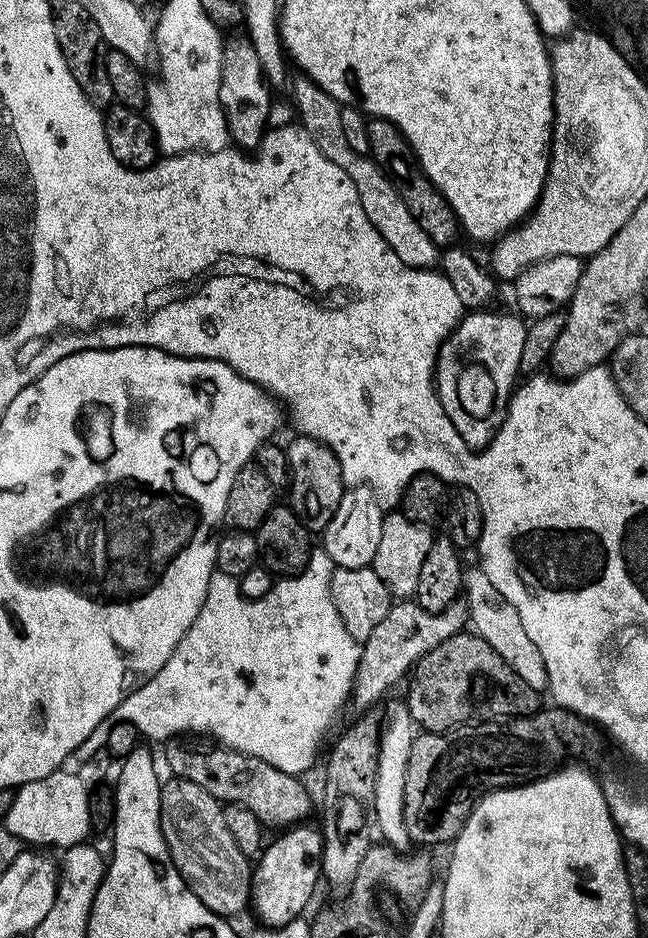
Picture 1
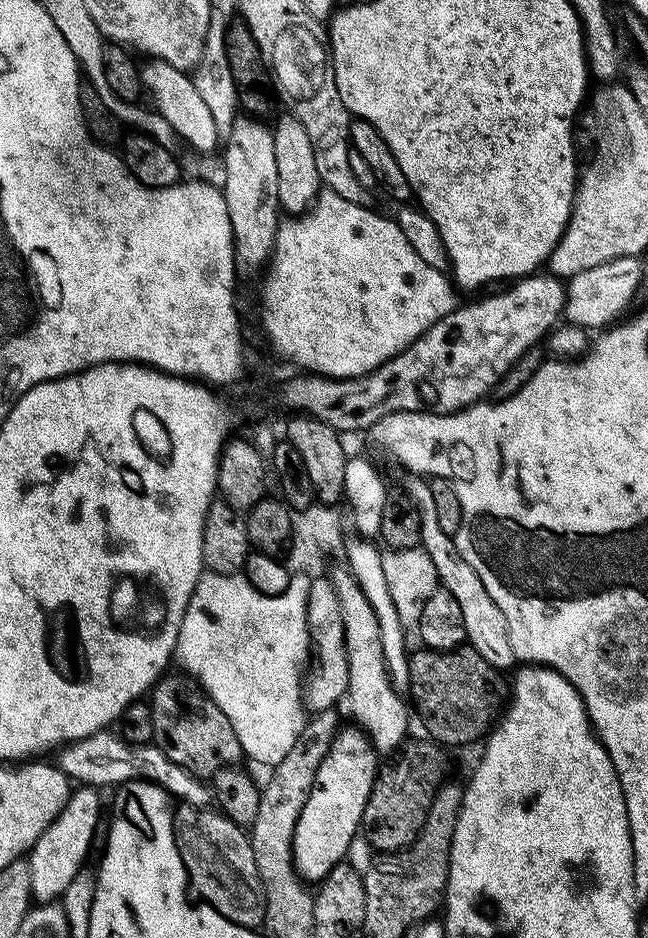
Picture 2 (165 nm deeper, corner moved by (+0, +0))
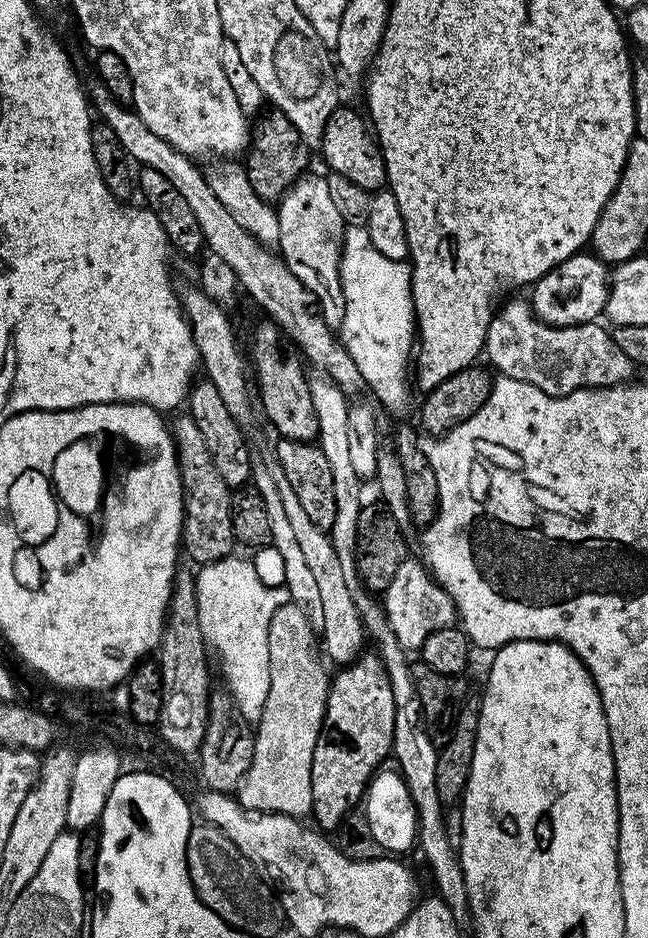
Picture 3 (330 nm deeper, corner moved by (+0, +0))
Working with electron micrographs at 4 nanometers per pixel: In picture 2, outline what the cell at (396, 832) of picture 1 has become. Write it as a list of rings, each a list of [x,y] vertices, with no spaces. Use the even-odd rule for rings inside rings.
[[[340,562],[331,565],[330,579],[334,594],[338,594],[338,610],[342,610],[342,626],[346,638],[346,705],[348,704],[353,718],[356,719],[353,721],[367,732],[377,753],[392,754],[409,735],[408,714],[400,701],[401,693],[392,687],[388,667],[382,658],[382,638],[378,638],[378,620],[374,618],[374,610],[371,609],[370,602],[366,602],[366,594],[362,594],[362,586],[358,586],[352,572],[343,563],[338,563]]]

